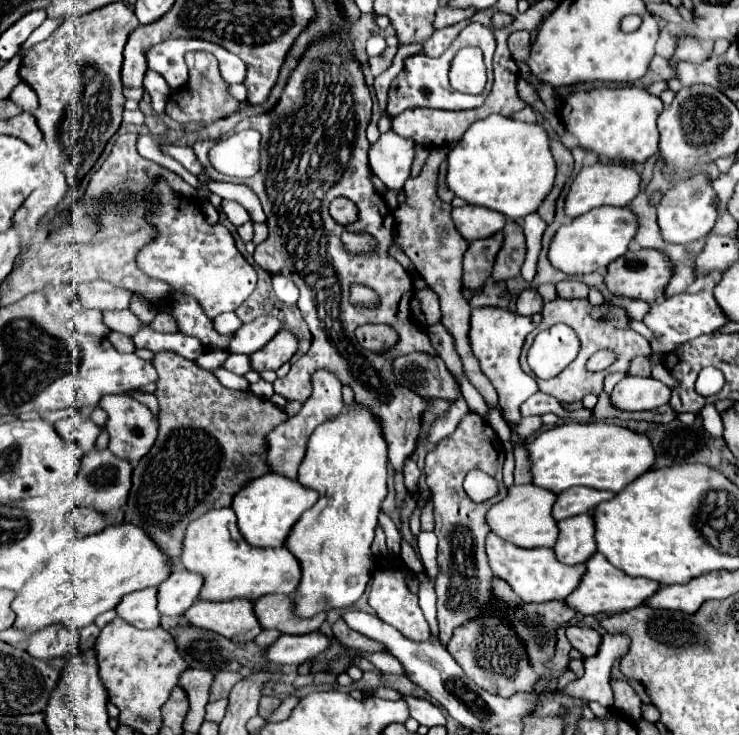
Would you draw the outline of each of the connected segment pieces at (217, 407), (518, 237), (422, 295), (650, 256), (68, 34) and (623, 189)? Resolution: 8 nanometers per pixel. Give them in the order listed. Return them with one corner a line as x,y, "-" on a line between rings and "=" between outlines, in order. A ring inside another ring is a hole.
154,353
152,359
160,379
156,389
156,399
160,403
160,427
158,437
148,455
140,459
132,473
132,489
124,513
126,523
144,527
158,547
178,563
182,553
184,531
190,521
204,515
210,509
228,507
232,497
252,479
270,473
266,465
268,433
288,419
286,411
274,405
270,399
256,397
252,391
224,389
212,371
198,367
194,361
180,357
178,353
=
508,221
502,233
504,233
504,243
500,253
496,255
496,265
492,271
494,281
506,281
516,277
520,273
526,255
526,243
524,243
524,233
520,223
=
422,289
422,291
416,291
414,297
420,299
420,303
422,303
426,323
436,325
440,321
440,303
438,303
436,293
432,289
=
638,249
638,251
628,251
624,257
618,257
608,265
608,273
604,275
604,281
608,289
616,295
626,295
632,299
642,299
642,301
656,301
664,295
664,289
674,273
674,263
658,249
=
110,3
82,17
66,19
50,37
36,43
20,63
20,79
38,95
38,107
32,115
38,121
42,137
66,175
68,193
72,193
82,177
94,167
108,139
118,131
126,97
122,95
122,49
128,35
138,27
138,19
126,3
-
86,73
96,83
94,103
88,103
=
594,163
590,167
582,167
582,171
576,175
576,179
570,185
568,197
566,197
566,215
568,217
578,217
588,213
594,207
602,205
614,205
614,207
626,207
638,193
640,193
640,173
628,165
628,163

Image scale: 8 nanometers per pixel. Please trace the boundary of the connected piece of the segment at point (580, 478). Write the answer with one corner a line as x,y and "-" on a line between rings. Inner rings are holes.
570,421
554,425
542,431
534,441
526,441
524,447
530,453
532,483
554,493
562,493
564,489
576,485
620,493
628,483
652,469
656,461
652,441
644,433
604,421

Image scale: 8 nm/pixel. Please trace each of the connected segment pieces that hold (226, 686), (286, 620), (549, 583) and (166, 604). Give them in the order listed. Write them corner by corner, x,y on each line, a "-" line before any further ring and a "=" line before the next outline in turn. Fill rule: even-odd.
220,671
212,683
212,689
210,689
210,697
212,701
218,701
218,699
224,699
228,697
230,689
234,683
240,681
240,673
230,673
230,671
=
270,593
254,601
256,615
260,619
260,625
264,629
278,629
288,635
302,635
320,629
320,625
326,621
326,613
318,613
310,619
300,619
294,615
294,599
288,595
=
492,531
488,533
486,555
488,555
488,563
490,563
492,573
496,577
504,579
524,603
544,603
544,601
552,601
552,599
566,599
566,595
570,595
580,585
580,581
586,573
584,563
574,565
574,567
560,563
556,559
554,549
516,547
=
180,569
174,571
158,587
158,609
162,615
184,615
186,609
198,599
204,581
198,573

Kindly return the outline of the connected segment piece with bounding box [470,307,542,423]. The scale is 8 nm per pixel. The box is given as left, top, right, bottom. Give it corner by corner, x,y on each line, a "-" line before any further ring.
480,307
480,309
472,309
472,319
470,319
470,345
474,355
480,361
482,373
492,381
492,385
498,391
500,397
500,407
504,409
504,417
512,423
520,421
520,405
532,397
538,391
538,385
534,381
534,377
526,375
520,369
518,357
520,357
520,349
524,345
526,335
536,329
542,321
542,315
518,315
512,313
508,309
500,309
500,307

